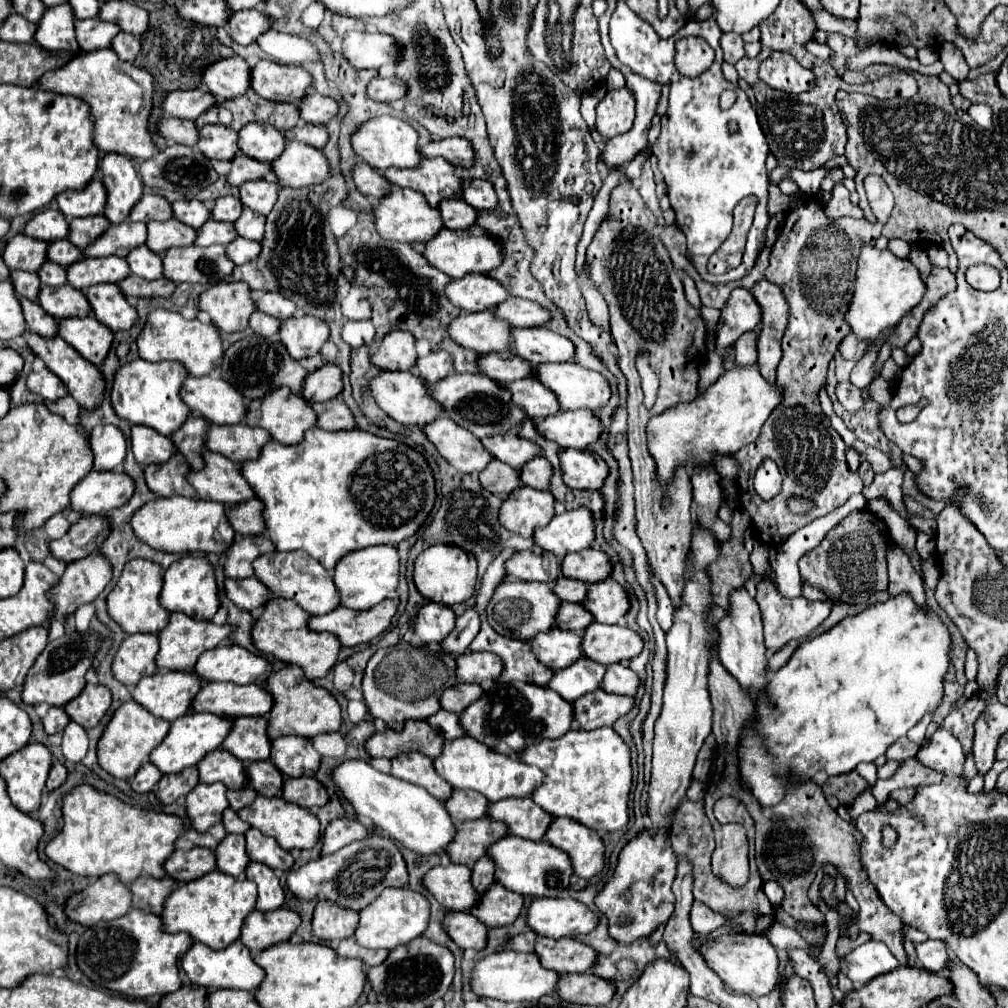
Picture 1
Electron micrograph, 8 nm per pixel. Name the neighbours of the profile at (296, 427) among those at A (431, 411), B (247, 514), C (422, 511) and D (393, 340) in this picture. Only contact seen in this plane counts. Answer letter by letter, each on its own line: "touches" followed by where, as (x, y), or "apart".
A: apart
B: apart
C: touches (295, 443)
D: apart

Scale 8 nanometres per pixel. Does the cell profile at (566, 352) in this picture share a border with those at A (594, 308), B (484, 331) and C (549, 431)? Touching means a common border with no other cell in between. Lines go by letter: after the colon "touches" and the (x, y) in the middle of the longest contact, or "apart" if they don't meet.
A: apart
B: touches (512, 338)
C: apart

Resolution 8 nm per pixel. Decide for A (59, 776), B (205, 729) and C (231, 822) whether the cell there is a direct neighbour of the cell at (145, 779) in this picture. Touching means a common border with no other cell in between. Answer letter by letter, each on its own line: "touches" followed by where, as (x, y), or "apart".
A: apart
B: touches (155, 767)
C: apart

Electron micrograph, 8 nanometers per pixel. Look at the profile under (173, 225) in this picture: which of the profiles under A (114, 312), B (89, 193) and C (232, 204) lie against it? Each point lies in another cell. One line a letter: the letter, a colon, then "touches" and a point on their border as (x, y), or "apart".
A: apart
B: apart
C: apart

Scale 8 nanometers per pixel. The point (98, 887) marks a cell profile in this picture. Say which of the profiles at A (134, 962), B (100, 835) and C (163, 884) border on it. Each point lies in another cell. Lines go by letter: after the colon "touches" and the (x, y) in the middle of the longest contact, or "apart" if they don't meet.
A: touches (109, 920)
B: touches (109, 873)
C: touches (131, 894)

